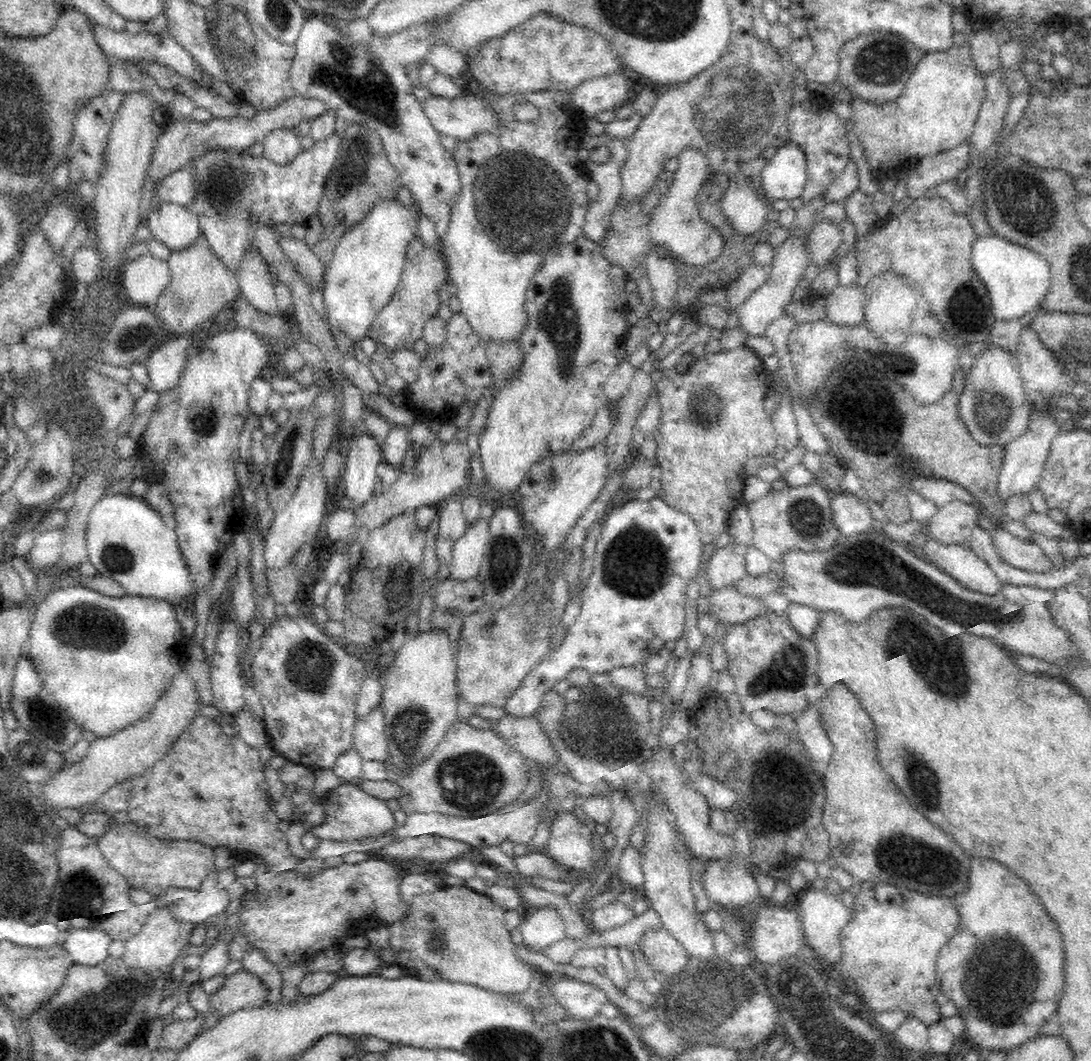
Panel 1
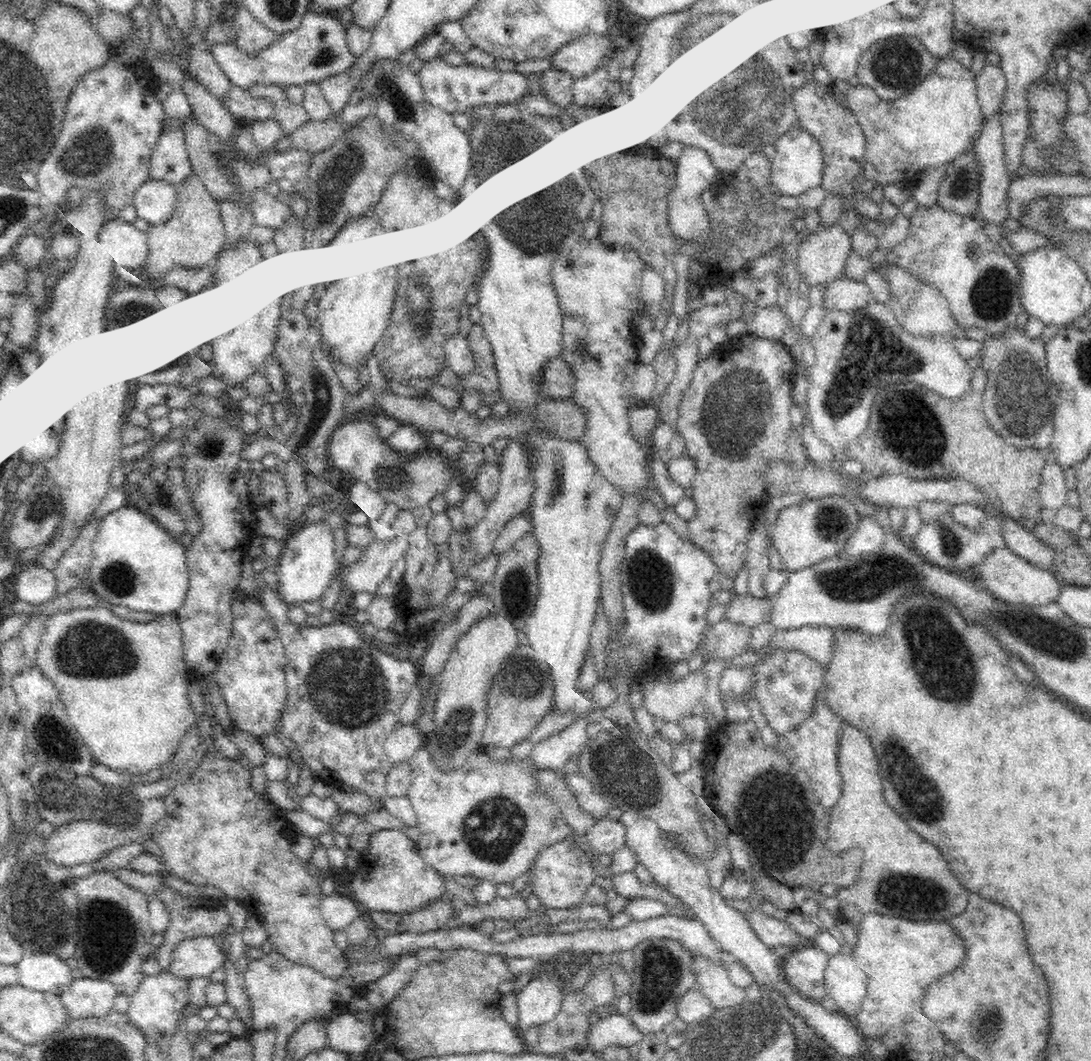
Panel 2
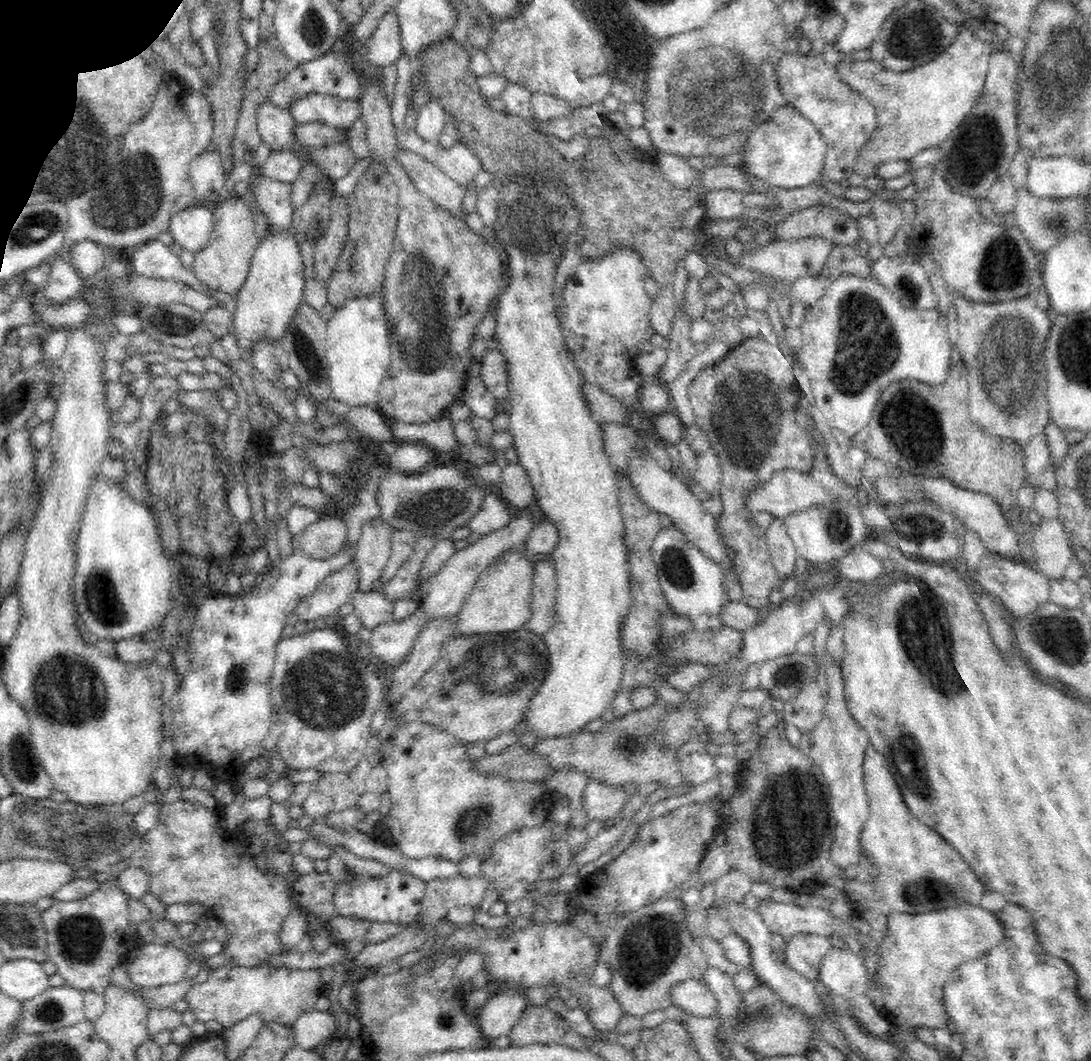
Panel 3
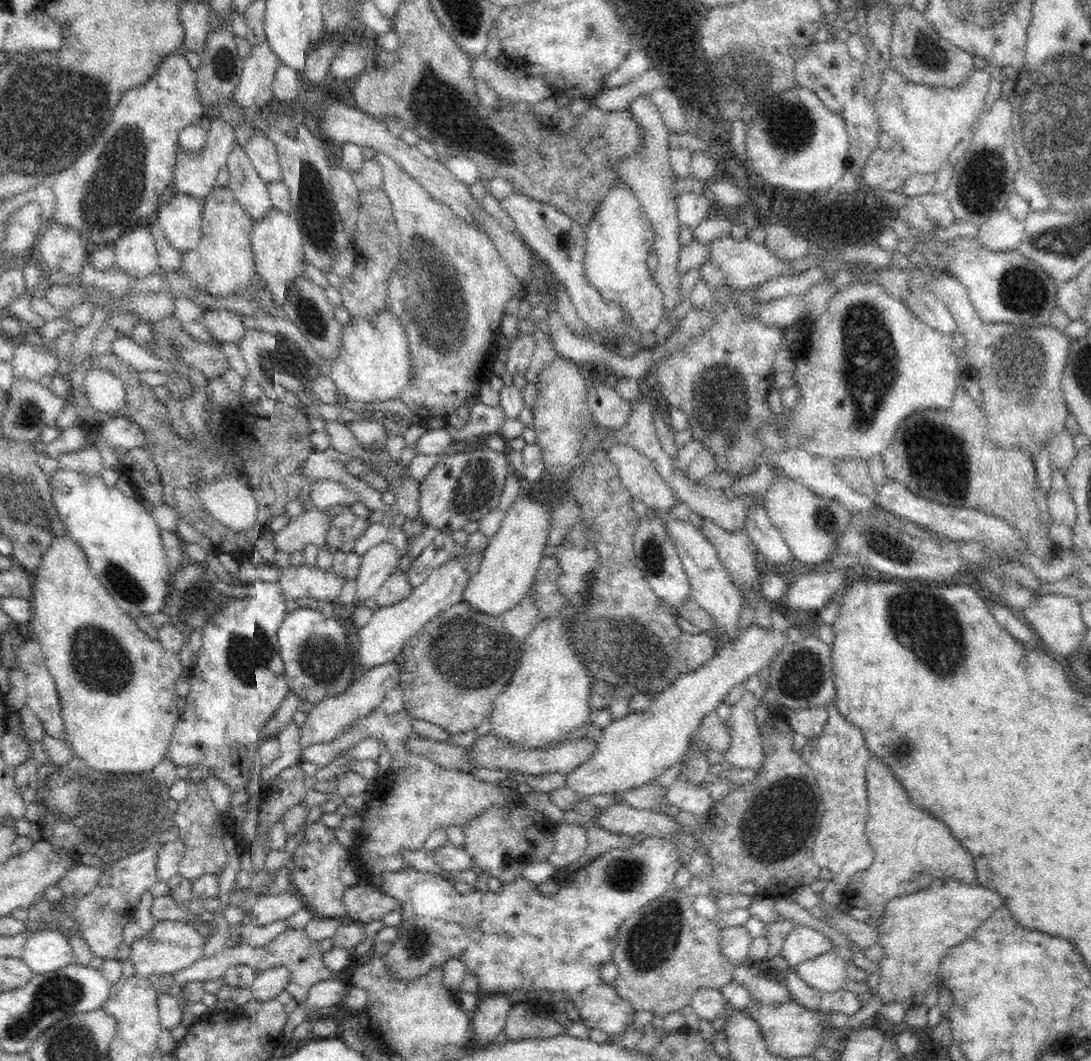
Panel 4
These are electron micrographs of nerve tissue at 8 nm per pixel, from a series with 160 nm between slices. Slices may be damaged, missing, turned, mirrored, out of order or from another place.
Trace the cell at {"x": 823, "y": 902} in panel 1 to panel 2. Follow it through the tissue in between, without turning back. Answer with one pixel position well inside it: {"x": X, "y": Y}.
{"x": 847, "y": 984}

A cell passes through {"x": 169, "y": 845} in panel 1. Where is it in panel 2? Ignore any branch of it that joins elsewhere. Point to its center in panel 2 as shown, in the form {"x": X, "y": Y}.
{"x": 191, "y": 917}

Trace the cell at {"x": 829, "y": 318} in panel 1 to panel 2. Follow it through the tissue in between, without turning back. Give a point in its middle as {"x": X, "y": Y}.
{"x": 843, "y": 295}

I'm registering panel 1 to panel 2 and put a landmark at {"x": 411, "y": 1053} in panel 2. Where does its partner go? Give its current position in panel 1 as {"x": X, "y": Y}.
{"x": 421, "y": 982}

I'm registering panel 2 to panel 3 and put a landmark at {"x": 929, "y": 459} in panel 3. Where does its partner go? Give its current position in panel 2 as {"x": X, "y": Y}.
{"x": 943, "y": 474}

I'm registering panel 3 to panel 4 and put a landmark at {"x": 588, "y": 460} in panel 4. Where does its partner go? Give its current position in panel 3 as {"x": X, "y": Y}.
{"x": 597, "y": 466}

